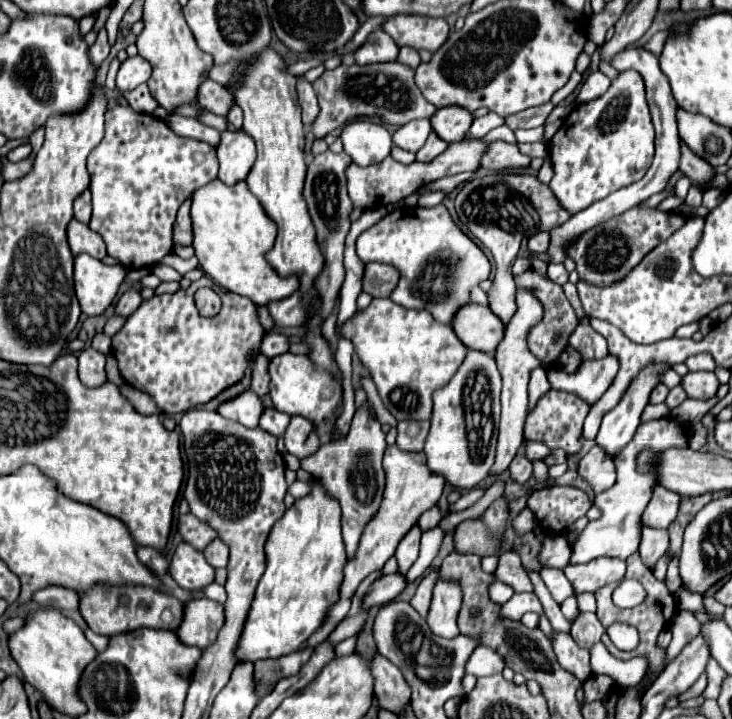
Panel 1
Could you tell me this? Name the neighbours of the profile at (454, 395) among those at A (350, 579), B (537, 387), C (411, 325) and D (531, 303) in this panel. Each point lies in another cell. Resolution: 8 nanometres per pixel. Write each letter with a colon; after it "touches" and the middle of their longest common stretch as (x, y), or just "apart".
A: touches (430, 470)
B: apart
C: touches (444, 385)
D: touches (499, 411)

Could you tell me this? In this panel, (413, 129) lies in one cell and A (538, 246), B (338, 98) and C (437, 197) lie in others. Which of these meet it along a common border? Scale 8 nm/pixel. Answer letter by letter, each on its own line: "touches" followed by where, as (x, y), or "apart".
A: apart
B: touches (412, 120)
C: apart

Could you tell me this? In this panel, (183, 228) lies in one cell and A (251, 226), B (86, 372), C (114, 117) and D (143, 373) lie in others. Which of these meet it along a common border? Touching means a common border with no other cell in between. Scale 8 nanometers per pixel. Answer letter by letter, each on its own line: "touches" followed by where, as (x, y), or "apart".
A: touches (191, 220)
B: apart
C: touches (175, 218)
D: apart

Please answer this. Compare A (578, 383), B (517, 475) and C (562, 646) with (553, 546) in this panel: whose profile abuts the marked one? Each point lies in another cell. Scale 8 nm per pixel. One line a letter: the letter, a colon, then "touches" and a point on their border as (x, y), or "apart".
A: apart
B: apart
C: apart

